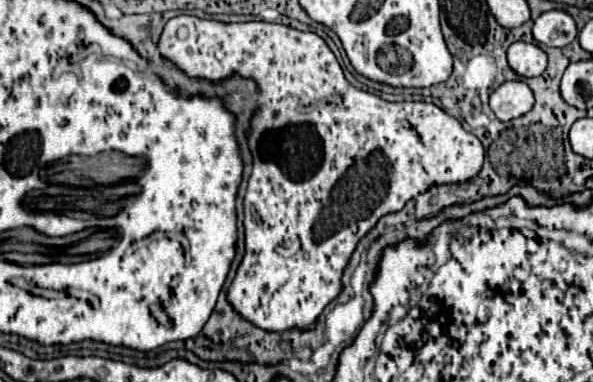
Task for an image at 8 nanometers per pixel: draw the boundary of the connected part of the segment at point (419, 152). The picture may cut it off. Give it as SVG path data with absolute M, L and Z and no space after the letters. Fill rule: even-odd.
M175 16L165 24L165 28L161 32L159 52L167 62L171 62L181 72L185 72L189 78L205 78L205 80L211 80L211 82L223 82L223 80L231 78L233 74L239 74L241 78L251 78L251 80L257 82L261 102L259 102L259 110L253 114L249 130L247 130L249 152L253 156L253 170L251 170L247 190L245 190L245 198L243 198L243 212L245 212L245 218L243 218L245 258L243 260L249 260L249 262L243 262L237 268L237 276L233 278L233 284L227 290L227 300L237 314L241 314L247 322L251 322L253 326L257 326L265 332L285 332L285 330L291 330L291 328L313 330L315 324L317 324L317 318L325 310L325 306L341 294L341 290L343 290L341 276L343 276L343 270L347 268L347 264L351 260L351 254L355 252L359 240L379 222L379 218L383 218L385 214L399 212L411 198L427 192L433 186L461 184L461 182L467 182L467 180L475 178L481 172L483 158L485 158L485 148L475 134L467 132L459 124L459 120L455 120L453 116L449 116L447 112L443 112L435 104L427 104L427 102L387 102L379 96L357 90L343 76L343 70L341 70L335 54L325 44L325 40L319 38L317 34L313 34L313 32L299 32L299 30L289 28L289 26L269 24L269 22L223 24L223 22L215 22L215 20L199 20L195 16ZM289 240L297 242L297 252L293 254L293 258L281 256L277 252L277 248L279 248L277 242L289 242Z

